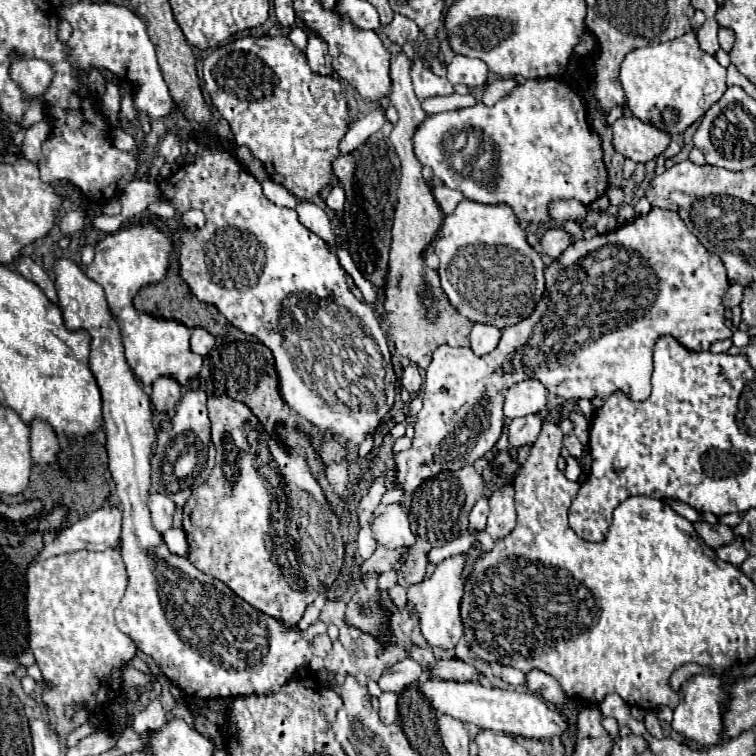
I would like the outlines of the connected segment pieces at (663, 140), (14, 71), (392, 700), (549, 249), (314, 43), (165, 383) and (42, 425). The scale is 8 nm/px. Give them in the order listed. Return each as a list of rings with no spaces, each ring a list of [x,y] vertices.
[[[624,115],[614,121],[614,149],[636,163],[648,163],[664,153],[670,143],[668,133],[642,123],[638,117]]]
[[[14,53],[10,63],[10,79],[18,83],[24,99],[34,99],[42,97],[48,91],[54,79],[54,69],[44,59]]]
[[[396,693],[380,695],[380,721],[384,725],[398,721],[398,695]]]
[[[548,229],[548,233],[544,233],[544,237],[540,239],[542,253],[546,253],[552,259],[560,257],[570,243],[572,243],[572,239],[566,235],[564,229]]]
[[[316,33],[308,35],[308,49],[306,49],[306,57],[308,57],[308,65],[314,73],[318,75],[332,75],[332,65],[330,65],[330,57],[328,57],[328,45],[316,37]]]
[[[158,377],[152,383],[152,403],[158,411],[162,413],[170,413],[176,407],[176,401],[180,401],[180,393],[182,393],[182,385],[172,379],[172,377]]]
[[[46,421],[30,423],[30,447],[34,465],[50,465],[56,461],[60,445],[54,429]]]

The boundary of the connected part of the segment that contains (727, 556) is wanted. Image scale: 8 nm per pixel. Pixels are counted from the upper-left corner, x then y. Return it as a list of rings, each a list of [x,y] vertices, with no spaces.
[[[734,539],[732,543],[718,547],[716,555],[718,555],[718,559],[722,559],[726,563],[732,563],[734,567],[740,567],[744,557],[748,557],[748,553],[744,553],[744,545],[740,545],[740,539]]]

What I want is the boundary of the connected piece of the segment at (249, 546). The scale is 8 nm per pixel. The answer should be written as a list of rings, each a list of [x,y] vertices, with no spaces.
[[[212,395],[212,397],[208,397],[208,413],[210,413],[210,423],[212,423],[212,443],[216,447],[216,465],[214,465],[212,475],[202,485],[192,489],[192,495],[184,505],[184,531],[186,531],[188,545],[190,545],[188,559],[200,571],[220,579],[224,585],[228,585],[238,597],[242,597],[252,607],[256,607],[256,609],[260,609],[272,617],[280,617],[280,621],[284,621],[286,625],[296,625],[302,619],[304,609],[324,591],[324,587],[330,587],[334,583],[334,579],[338,577],[338,573],[342,569],[344,541],[340,535],[340,521],[332,513],[326,497],[322,495],[320,485],[312,477],[306,459],[300,457],[296,451],[280,445],[276,439],[272,439],[266,433],[266,429],[260,425],[260,421],[254,417],[254,413],[244,403],[234,401],[228,395]]]

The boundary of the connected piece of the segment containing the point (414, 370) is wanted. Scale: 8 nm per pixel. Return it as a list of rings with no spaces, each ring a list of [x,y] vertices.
[[[410,363],[406,369],[404,369],[404,375],[402,375],[402,385],[408,389],[408,393],[416,393],[422,385],[422,377],[420,377],[420,371],[418,371],[418,365]]]

